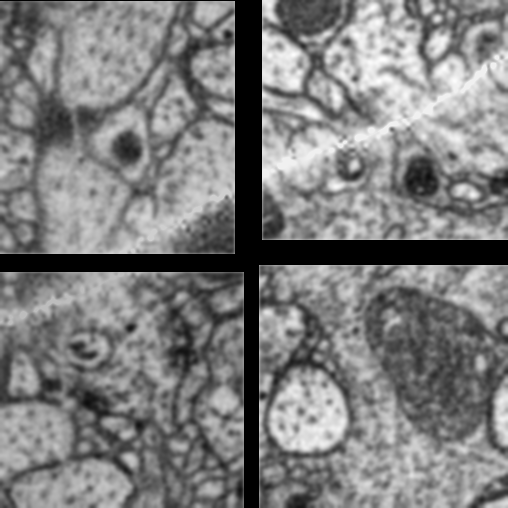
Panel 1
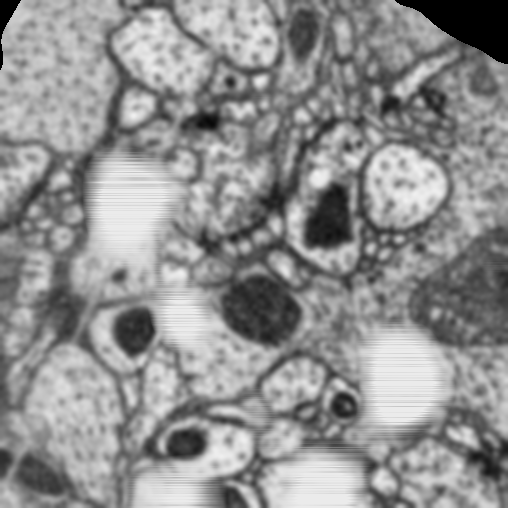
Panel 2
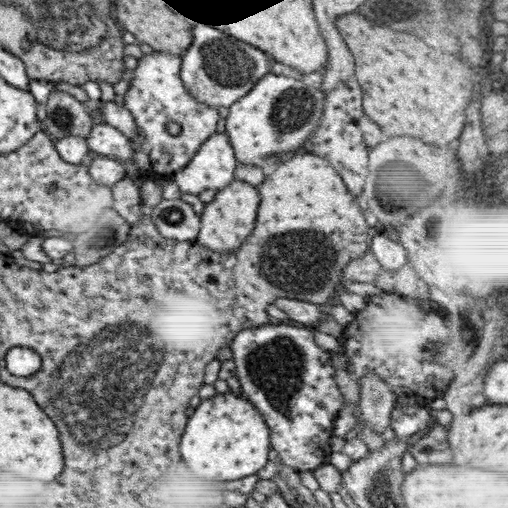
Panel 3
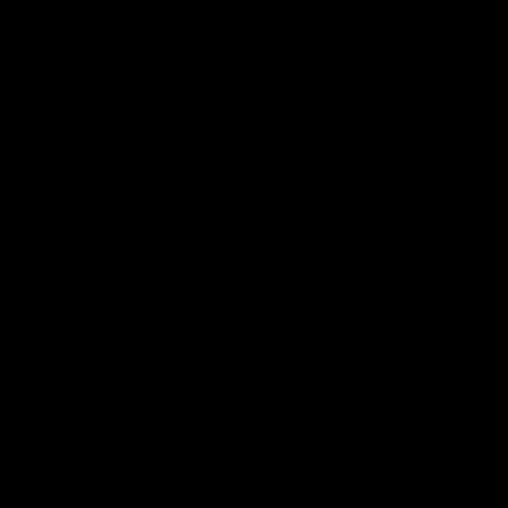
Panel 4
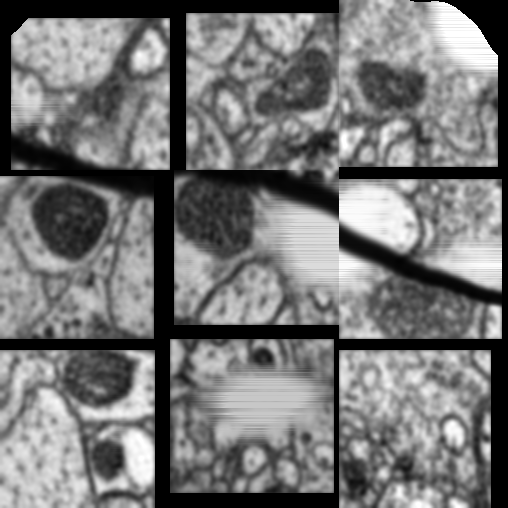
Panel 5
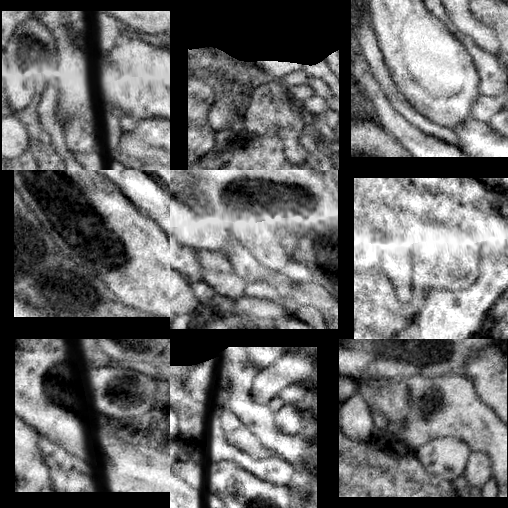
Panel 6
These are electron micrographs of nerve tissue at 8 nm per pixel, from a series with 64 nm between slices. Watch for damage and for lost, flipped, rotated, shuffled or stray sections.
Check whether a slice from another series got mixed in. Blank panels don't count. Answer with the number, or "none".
6

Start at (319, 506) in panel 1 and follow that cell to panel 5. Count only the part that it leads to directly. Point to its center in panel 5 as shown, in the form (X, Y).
(401, 313)

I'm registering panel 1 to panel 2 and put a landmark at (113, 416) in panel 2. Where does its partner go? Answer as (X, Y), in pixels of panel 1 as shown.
(142, 66)

